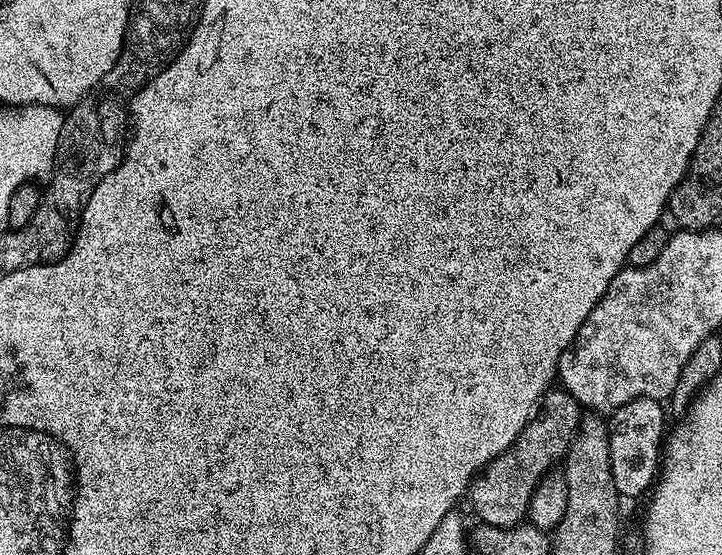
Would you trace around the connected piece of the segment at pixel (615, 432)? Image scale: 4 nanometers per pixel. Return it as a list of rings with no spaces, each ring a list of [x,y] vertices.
[[[639,396],[611,413],[608,425],[610,462],[614,486],[621,497],[643,497],[657,477],[658,467],[662,462],[662,439],[666,434],[664,408],[661,401],[651,400],[649,396]]]

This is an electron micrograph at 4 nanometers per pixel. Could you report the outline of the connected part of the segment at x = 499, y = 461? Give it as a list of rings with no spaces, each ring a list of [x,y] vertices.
[[[556,386],[544,393],[544,399],[541,400],[535,416],[522,430],[522,434],[518,434],[516,441],[501,456],[495,456],[470,485],[470,500],[472,496],[472,504],[480,511],[479,519],[483,523],[490,524],[492,527],[512,528],[527,517],[530,498],[534,494],[538,482],[543,476],[548,475],[553,466],[559,465],[563,461],[576,433],[576,427],[580,425],[581,415],[580,405],[576,403],[576,399],[570,393],[564,391],[563,387]]]

